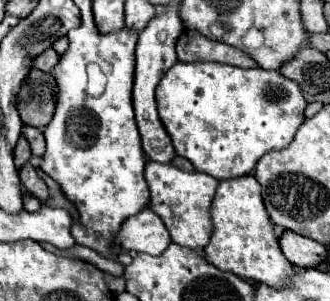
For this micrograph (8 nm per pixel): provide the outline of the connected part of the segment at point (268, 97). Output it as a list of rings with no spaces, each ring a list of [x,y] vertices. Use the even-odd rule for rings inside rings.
[[[177,61],[157,85],[159,117],[173,141],[175,153],[189,159],[195,171],[207,173],[217,181],[249,175],[265,153],[287,147],[305,121],[305,105],[307,101],[297,83],[283,77],[279,71],[265,71],[261,67],[241,69],[223,63]]]

